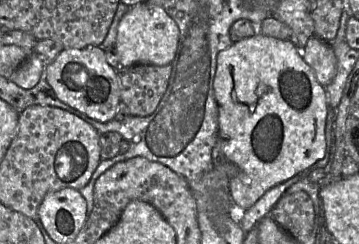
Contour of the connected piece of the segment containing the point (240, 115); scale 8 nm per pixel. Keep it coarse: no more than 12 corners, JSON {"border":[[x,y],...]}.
{"border":[[259,32],[217,55],[232,202],[323,159],[326,88]]}

